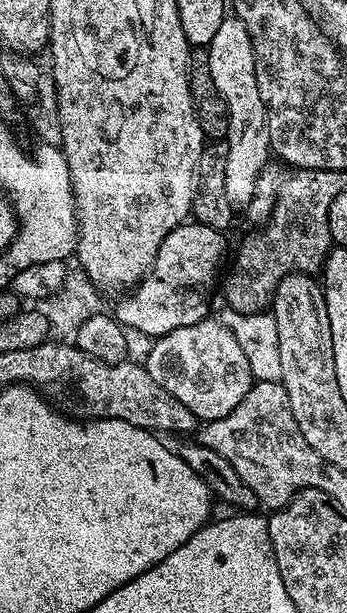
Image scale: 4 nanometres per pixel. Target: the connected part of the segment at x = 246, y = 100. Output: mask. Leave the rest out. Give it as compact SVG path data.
M226 17L206 48L213 85L217 85L221 97L226 99L229 113L229 129L225 140L229 145L225 161L225 193L232 208L243 209L254 197L259 177L268 166L267 158L273 155L267 129L267 104L257 89L253 41L249 37L249 29L245 29L241 20Z

